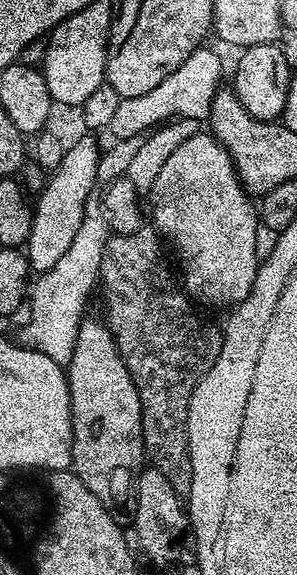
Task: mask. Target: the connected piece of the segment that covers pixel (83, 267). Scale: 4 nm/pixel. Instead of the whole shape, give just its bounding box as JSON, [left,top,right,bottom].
[27,176,143,356]

